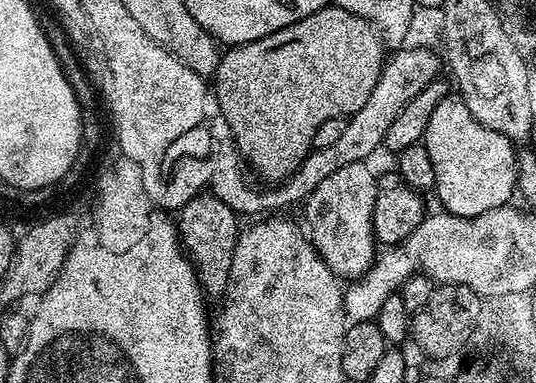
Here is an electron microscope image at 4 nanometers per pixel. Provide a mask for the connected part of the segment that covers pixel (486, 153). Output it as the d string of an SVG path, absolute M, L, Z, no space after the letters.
M446 97L442 103L435 105L435 113L431 113L431 121L427 121L423 142L427 153L431 153L431 165L435 169L433 187L441 198L440 206L450 215L475 217L479 213L506 206L512 200L509 198L515 195L517 185L517 151L514 140L495 133L495 129L487 129L487 125L480 123L467 109L464 99Z

